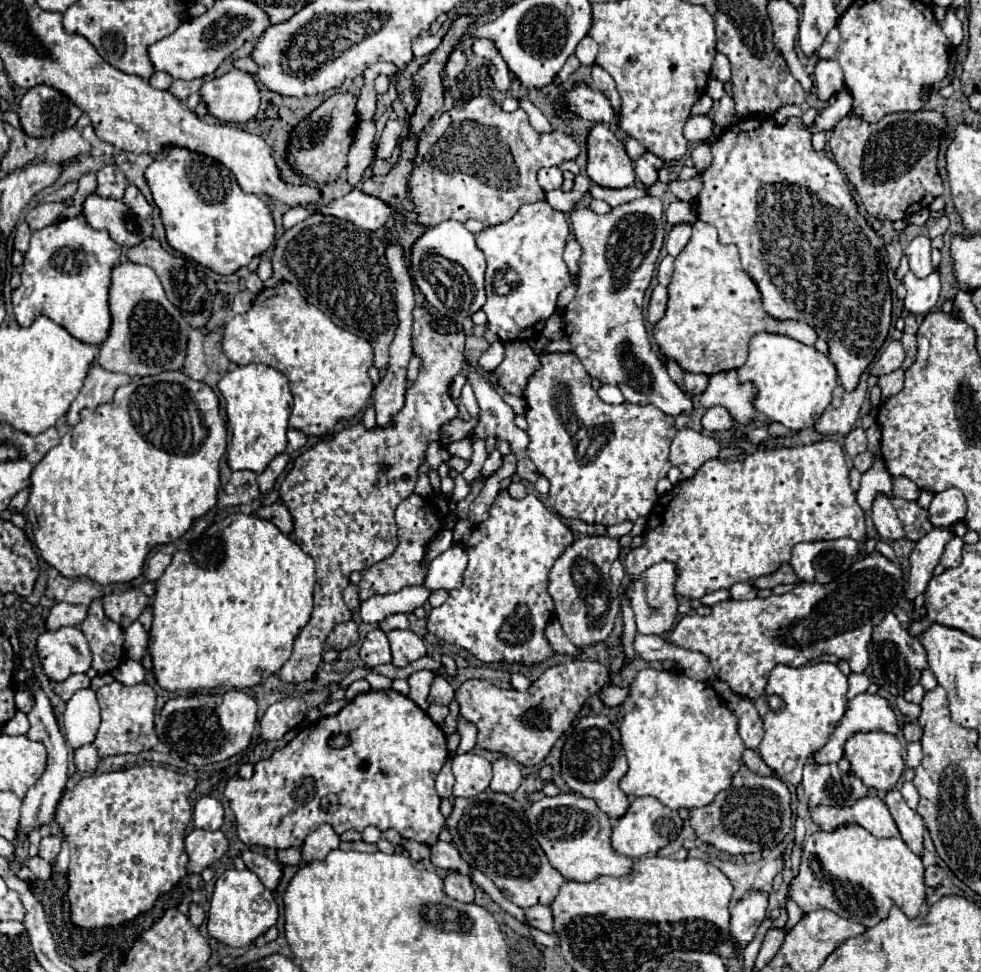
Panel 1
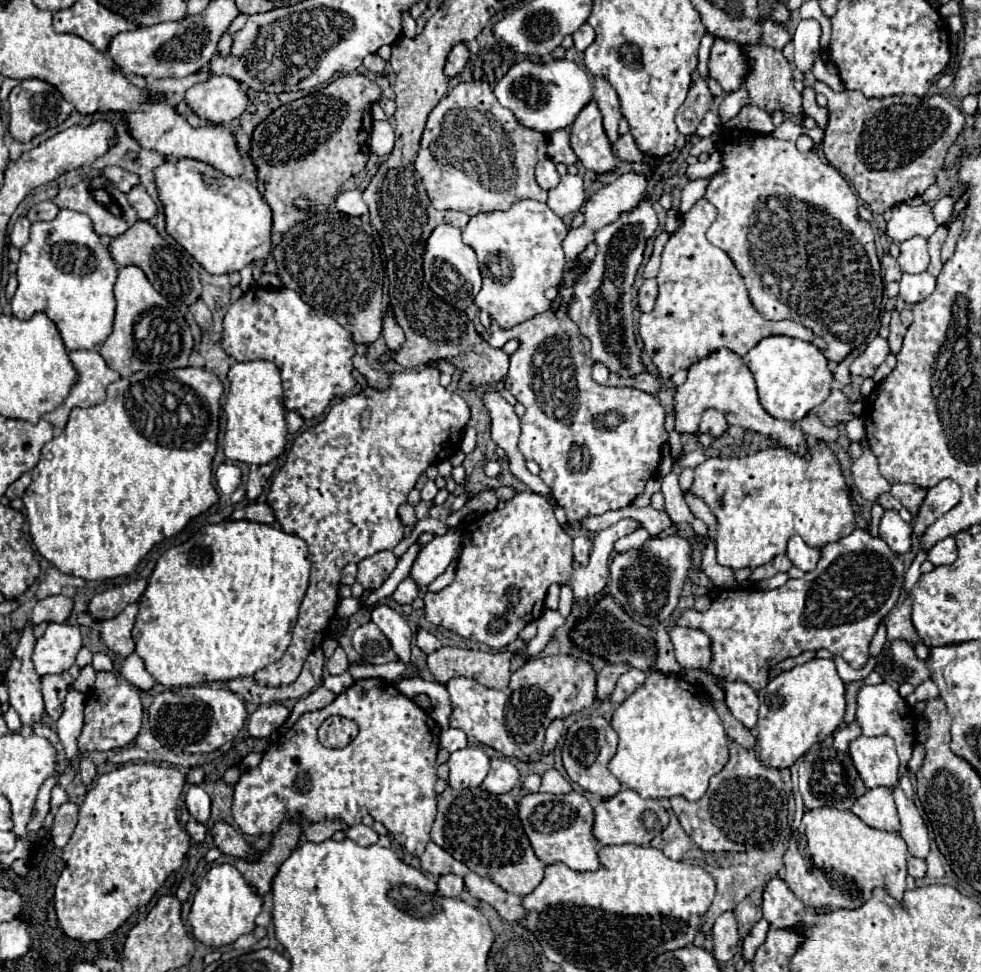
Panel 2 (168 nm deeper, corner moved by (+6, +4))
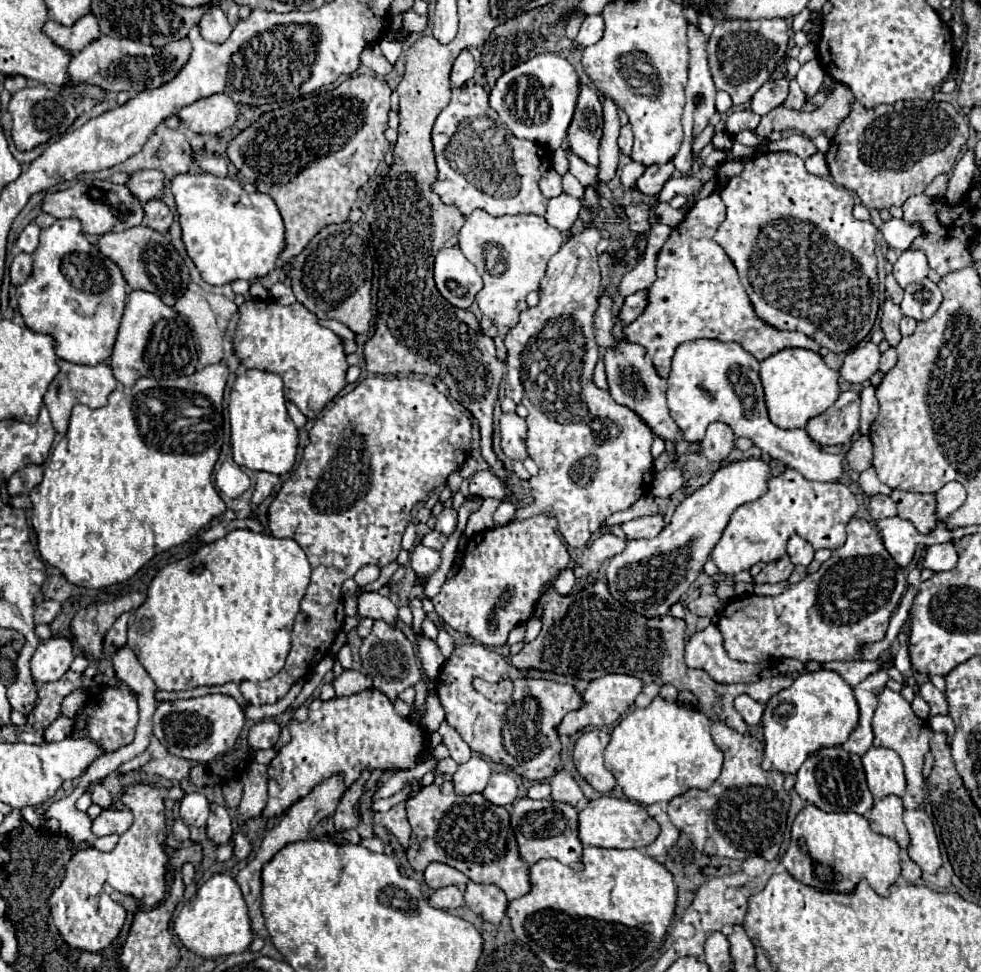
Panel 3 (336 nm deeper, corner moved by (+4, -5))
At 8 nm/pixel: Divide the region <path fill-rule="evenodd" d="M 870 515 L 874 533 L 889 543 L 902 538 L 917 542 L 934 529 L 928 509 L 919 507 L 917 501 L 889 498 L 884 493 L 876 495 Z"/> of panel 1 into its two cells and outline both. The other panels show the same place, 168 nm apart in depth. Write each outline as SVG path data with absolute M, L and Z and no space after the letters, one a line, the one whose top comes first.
M884 493L876 495L870 515L874 524L873 531L879 533L877 537L889 543L904 538L904 529L888 495L884 495Z
M892 497L891 501L904 529L905 539L917 542L934 529L929 521L928 509L919 507L917 501L908 501L897 497Z

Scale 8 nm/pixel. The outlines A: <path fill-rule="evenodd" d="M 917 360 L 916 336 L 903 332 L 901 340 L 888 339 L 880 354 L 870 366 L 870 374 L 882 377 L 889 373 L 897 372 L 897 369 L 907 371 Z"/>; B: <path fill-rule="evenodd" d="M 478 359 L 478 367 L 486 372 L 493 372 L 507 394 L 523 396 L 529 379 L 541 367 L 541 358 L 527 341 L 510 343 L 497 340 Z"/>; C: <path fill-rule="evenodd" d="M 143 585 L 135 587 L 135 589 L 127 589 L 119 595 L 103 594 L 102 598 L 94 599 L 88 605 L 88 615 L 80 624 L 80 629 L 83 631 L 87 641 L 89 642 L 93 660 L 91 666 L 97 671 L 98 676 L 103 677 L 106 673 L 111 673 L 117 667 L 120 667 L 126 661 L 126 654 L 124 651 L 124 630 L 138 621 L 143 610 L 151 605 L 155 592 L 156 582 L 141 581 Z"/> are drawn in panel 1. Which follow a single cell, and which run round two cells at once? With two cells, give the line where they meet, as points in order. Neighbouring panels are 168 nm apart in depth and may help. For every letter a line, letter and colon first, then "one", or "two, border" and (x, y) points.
A: two, border (900, 340), (905, 353), (901, 367)
B: two, border (507, 343), (503, 358), (493, 371)
C: two, border (102, 597), (104, 612), (124, 629)

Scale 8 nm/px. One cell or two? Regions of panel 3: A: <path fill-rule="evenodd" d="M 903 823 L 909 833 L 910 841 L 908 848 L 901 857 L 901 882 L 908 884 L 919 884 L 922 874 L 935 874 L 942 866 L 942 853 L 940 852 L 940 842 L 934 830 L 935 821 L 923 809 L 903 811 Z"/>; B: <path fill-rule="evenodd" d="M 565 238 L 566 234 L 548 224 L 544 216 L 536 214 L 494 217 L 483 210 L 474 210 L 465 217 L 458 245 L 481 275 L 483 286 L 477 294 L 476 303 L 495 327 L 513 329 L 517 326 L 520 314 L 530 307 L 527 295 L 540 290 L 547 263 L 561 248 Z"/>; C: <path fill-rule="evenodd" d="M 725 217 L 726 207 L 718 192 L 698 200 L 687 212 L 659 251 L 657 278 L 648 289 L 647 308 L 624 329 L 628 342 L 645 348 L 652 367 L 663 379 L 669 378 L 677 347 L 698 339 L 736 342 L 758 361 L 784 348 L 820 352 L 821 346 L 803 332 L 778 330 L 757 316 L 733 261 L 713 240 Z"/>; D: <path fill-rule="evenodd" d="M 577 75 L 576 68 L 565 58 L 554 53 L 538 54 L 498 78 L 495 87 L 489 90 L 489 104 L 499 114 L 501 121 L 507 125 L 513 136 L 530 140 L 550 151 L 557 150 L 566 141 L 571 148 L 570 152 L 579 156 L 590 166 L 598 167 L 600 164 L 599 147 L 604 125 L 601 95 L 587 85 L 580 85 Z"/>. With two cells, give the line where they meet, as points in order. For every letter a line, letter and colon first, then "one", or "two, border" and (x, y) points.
A: two, border (904, 852), (920, 867), (922, 873)
B: one
C: one
D: two, border (580, 85), (575, 109), (566, 129), (565, 140)

